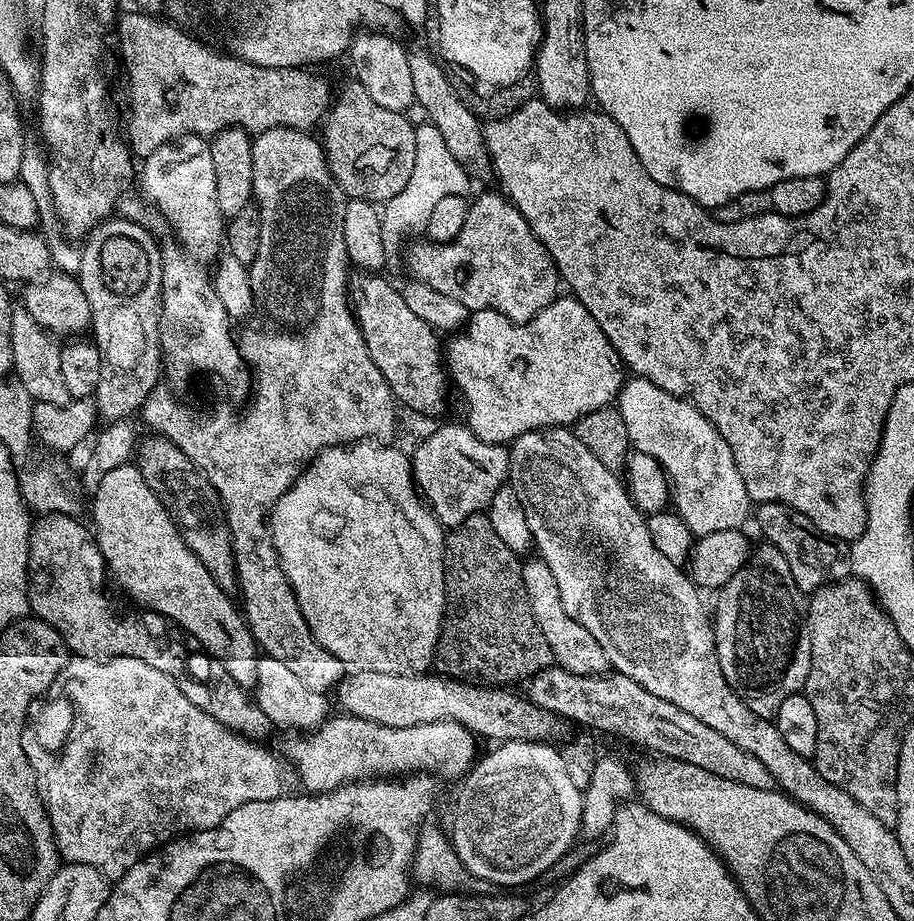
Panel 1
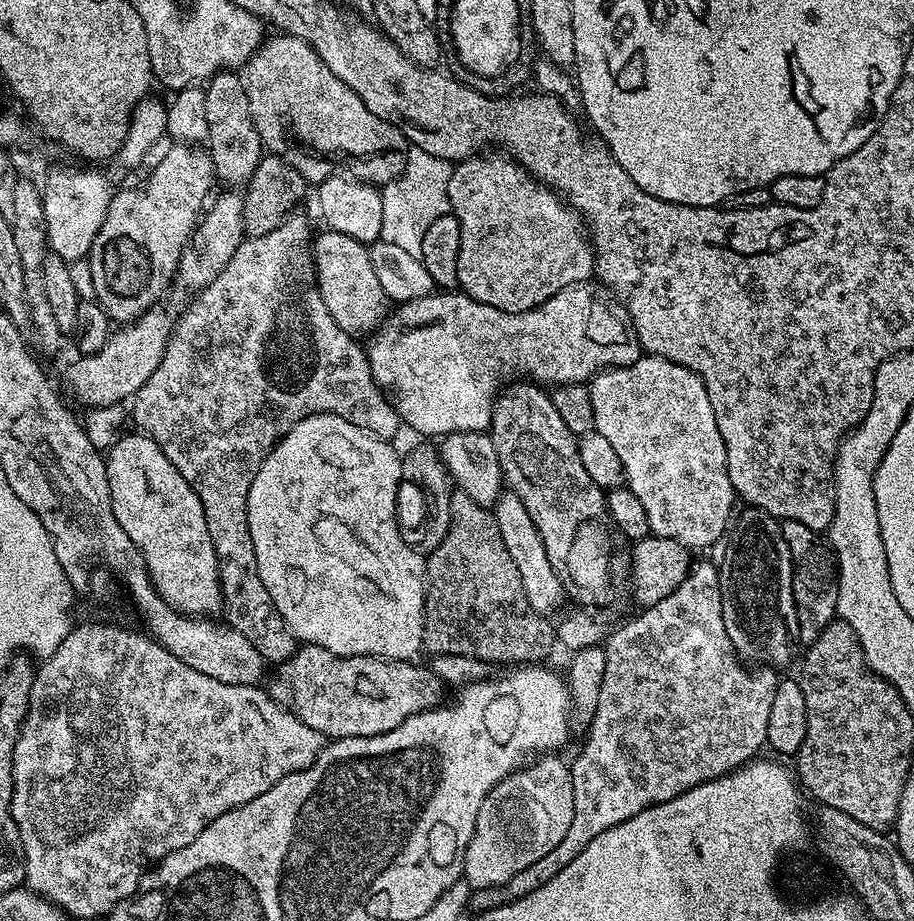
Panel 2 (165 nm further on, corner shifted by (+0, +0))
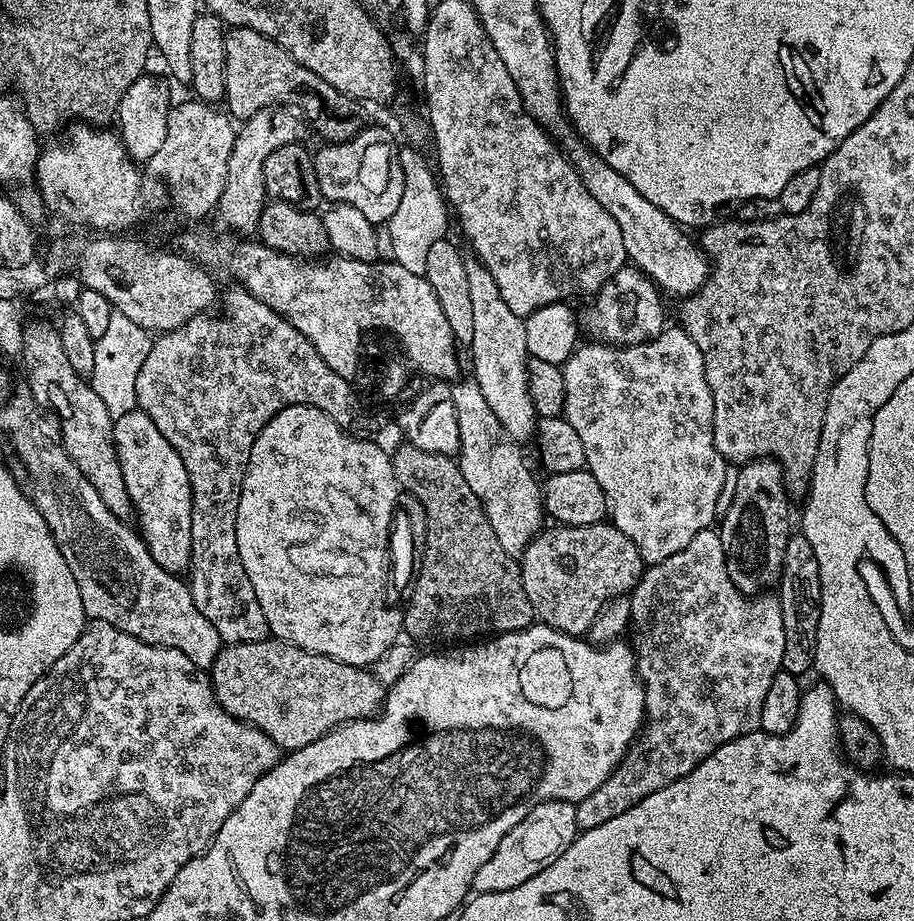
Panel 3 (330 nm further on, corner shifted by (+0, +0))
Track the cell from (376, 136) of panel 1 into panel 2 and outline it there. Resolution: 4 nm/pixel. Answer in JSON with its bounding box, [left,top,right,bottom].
[242,34,408,186]

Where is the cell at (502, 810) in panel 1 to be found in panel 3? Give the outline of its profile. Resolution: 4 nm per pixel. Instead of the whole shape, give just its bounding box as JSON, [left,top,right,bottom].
[473,800,577,893]

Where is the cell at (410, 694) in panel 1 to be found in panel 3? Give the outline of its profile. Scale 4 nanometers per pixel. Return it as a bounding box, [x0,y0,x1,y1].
[210,636,380,752]

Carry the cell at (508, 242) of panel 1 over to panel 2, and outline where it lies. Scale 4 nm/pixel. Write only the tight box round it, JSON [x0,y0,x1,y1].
[448,154,596,312]

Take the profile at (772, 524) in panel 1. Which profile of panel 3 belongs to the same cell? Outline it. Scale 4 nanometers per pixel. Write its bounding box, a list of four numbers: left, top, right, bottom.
[778,534,820,677]

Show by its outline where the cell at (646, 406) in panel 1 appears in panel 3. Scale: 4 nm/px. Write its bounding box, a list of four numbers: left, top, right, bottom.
[562,326,729,565]

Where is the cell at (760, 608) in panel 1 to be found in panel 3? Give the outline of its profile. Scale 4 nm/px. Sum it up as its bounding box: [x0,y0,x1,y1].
[718,460,789,598]

